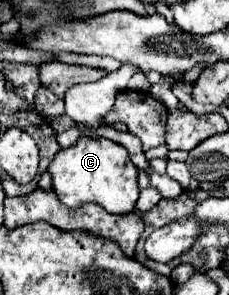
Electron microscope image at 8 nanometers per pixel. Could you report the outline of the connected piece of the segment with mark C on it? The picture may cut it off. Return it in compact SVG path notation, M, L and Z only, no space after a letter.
M85 138L67 150L61 150L55 160L49 164L53 176L53 190L63 204L69 208L81 206L83 202L101 204L111 214L129 214L135 212L135 202L139 198L137 186L137 168L129 160L129 154L123 146L107 138Z

